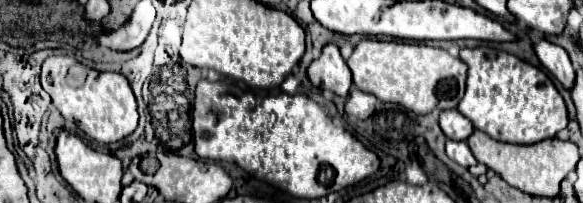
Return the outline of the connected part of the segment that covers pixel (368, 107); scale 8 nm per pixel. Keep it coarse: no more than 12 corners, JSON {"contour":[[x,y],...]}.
{"contour":[[352,85],[346,99],[350,119],[368,119],[376,105],[374,95]]}

